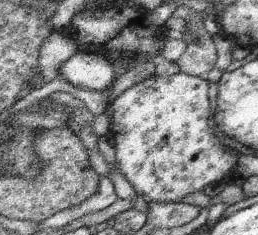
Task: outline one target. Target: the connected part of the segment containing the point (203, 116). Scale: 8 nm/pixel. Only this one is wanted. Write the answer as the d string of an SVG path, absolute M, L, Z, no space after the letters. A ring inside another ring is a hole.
M183 73L148 77L150 78L126 89L107 107L113 124L110 137L114 141L115 159L119 164L120 174L126 178L139 197L147 197L149 202L181 203L189 194L205 192L206 188L214 183L222 184L228 179L230 181L241 154L229 154L228 150L232 148L220 140L217 141L212 128L208 126L211 112L208 100L210 87L207 81L202 77Z

